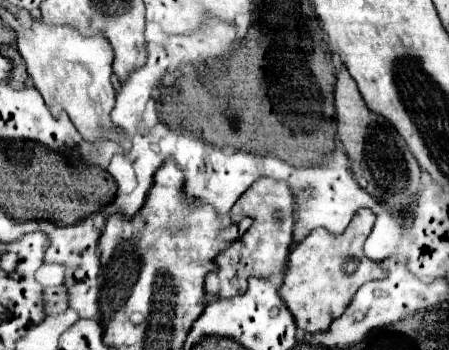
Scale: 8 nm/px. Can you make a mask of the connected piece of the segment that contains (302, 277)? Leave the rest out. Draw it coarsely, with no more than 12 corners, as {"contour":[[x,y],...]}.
{"contour":[[376,215],[314,229],[280,297],[302,331],[326,331],[358,285],[384,277],[364,255]]}

